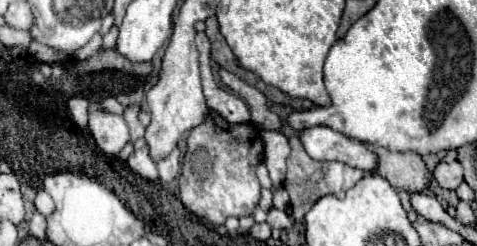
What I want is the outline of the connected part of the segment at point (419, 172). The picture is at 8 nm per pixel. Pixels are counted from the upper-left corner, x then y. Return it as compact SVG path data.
M364 143L378 155L378 175L382 175L398 191L416 193L428 185L428 171L418 153L412 151L388 151L384 147Z

